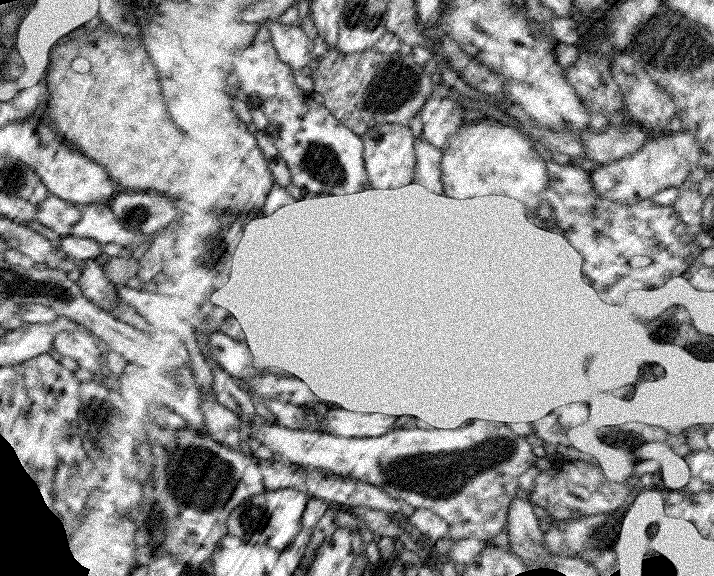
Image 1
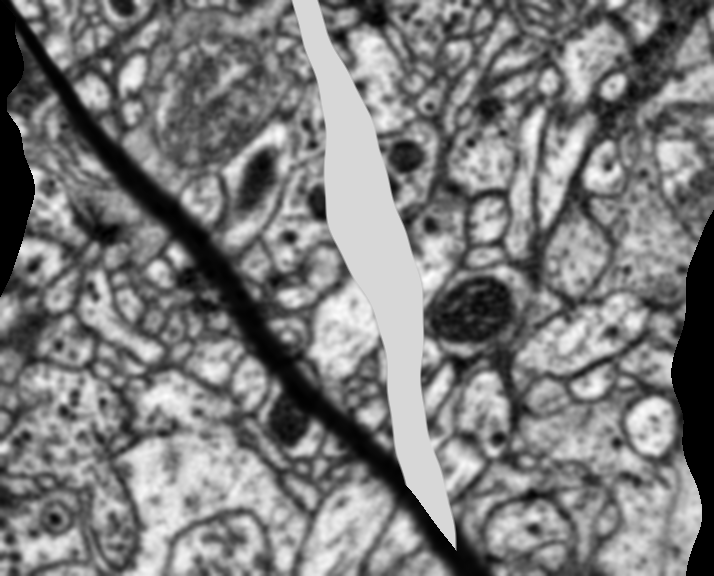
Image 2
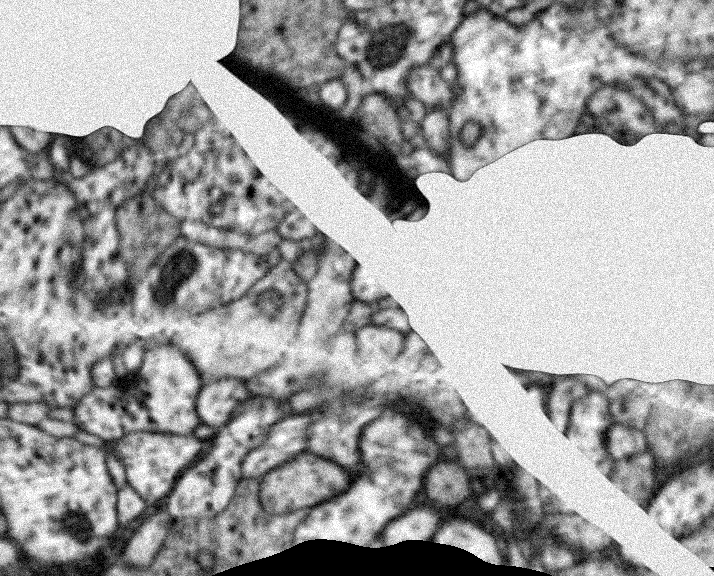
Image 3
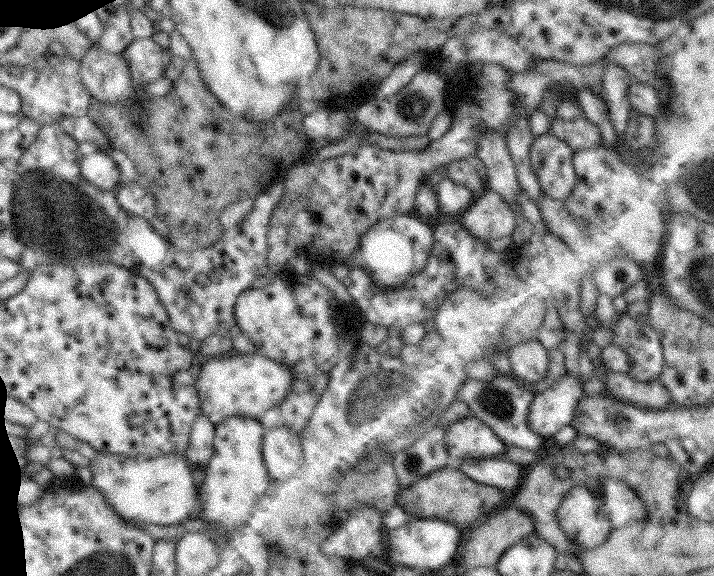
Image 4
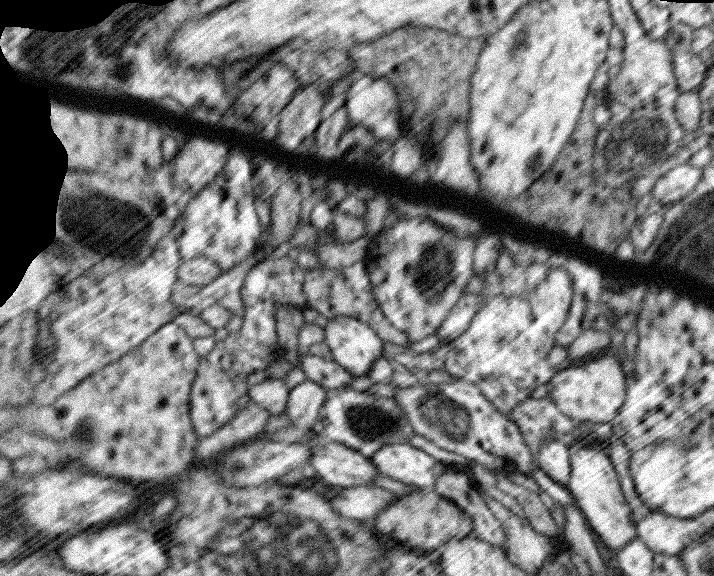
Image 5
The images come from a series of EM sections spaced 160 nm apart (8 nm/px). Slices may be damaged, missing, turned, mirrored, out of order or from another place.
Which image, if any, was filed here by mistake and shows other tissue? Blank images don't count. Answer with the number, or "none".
1

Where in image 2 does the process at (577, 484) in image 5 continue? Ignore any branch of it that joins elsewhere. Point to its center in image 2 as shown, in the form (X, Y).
(482, 158)

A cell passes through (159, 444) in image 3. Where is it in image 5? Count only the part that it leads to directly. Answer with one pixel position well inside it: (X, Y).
(702, 474)

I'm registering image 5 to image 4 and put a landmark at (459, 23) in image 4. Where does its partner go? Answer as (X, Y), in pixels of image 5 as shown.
(334, 52)

